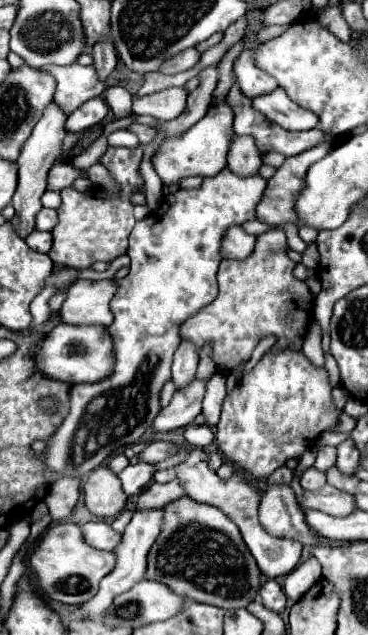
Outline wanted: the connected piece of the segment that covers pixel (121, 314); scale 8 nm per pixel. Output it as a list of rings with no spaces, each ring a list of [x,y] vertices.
[[[223,169],[215,177],[207,177],[197,189],[179,189],[173,195],[167,195],[161,205],[139,221],[129,237],[127,255],[131,257],[129,275],[117,279],[117,293],[111,301],[115,315],[109,333],[115,341],[115,369],[113,375],[99,383],[77,383],[71,387],[71,409],[51,441],[35,441],[33,449],[45,453],[47,465],[61,475],[83,477],[91,473],[105,457],[115,449],[133,445],[141,435],[153,425],[153,419],[161,411],[159,391],[171,379],[171,363],[177,345],[181,343],[179,327],[189,319],[197,309],[209,305],[217,297],[217,267],[221,263],[221,239],[231,225],[243,225],[255,219],[255,207],[263,197],[267,181],[257,173],[253,177],[237,177],[229,169]]]

